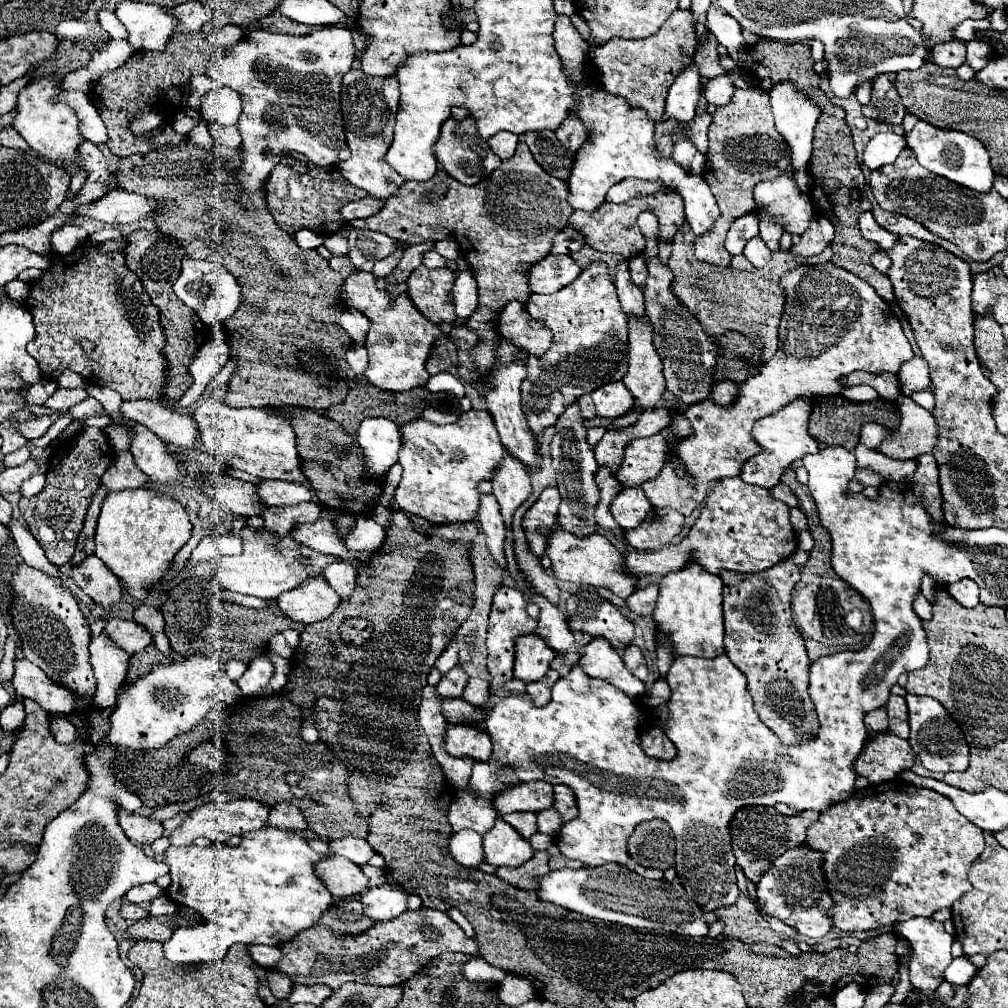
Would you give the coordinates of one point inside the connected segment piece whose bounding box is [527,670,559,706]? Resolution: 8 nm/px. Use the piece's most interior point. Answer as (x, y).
(540, 692)

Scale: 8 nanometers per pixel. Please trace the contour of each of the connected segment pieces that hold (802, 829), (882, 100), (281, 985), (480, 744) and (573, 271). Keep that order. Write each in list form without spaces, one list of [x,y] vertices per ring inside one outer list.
[[[745,806],[735,812],[735,816],[729,822],[731,832],[731,844],[733,854],[737,858],[737,864],[743,868],[745,876],[757,884],[759,876],[769,868],[773,858],[781,856],[781,852],[787,852],[789,848],[805,842],[807,828],[819,818],[817,812],[801,812],[797,816],[783,816],[771,806]]]
[[[881,74],[873,80],[873,90],[871,90],[871,102],[863,108],[863,114],[871,120],[885,122],[885,124],[903,124],[905,116],[905,106],[901,102],[901,96],[893,88],[891,76]]]
[[[269,970],[267,972],[267,986],[269,986],[269,990],[273,992],[273,996],[277,1000],[287,1000],[289,994],[291,994],[291,990],[293,990],[293,980],[287,974]]]
[[[453,724],[447,728],[445,750],[457,758],[471,756],[475,760],[487,760],[487,756],[491,752],[491,740],[489,740],[487,732],[481,728]]]
[[[549,254],[533,266],[531,290],[537,294],[555,294],[569,286],[581,274],[581,266],[567,254]]]

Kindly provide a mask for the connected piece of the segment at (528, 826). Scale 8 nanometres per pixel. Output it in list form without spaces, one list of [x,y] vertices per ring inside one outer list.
[[[533,812],[503,814],[503,820],[507,820],[525,840],[537,832],[537,814],[533,814]]]

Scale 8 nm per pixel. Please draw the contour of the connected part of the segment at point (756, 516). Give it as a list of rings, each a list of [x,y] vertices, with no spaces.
[[[733,476],[719,480],[717,486],[709,492],[701,516],[679,546],[665,546],[657,552],[629,550],[623,554],[623,562],[625,572],[637,578],[645,574],[663,576],[671,570],[679,570],[691,558],[695,558],[713,574],[719,574],[721,570],[763,572],[789,558],[795,548],[797,540],[789,524],[789,508],[785,508],[785,504],[779,500],[773,500],[767,488],[745,484],[739,476]]]

